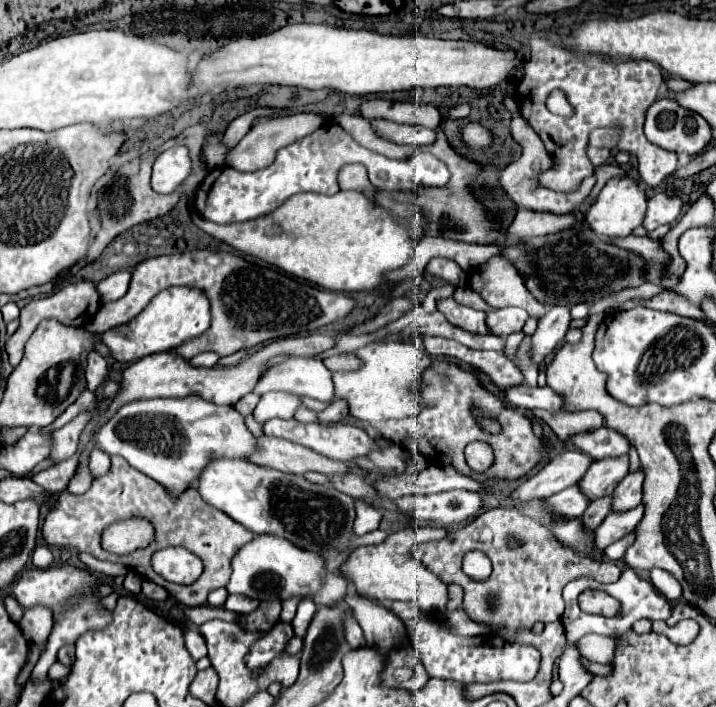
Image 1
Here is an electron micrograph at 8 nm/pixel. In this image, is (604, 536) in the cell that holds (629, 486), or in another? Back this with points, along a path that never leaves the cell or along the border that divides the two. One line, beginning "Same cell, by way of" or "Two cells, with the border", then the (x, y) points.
Two cells, with the border (611, 513), (622, 514), (623, 512), (635, 509), (636, 507), (638, 507), (638, 505), (641, 504)

